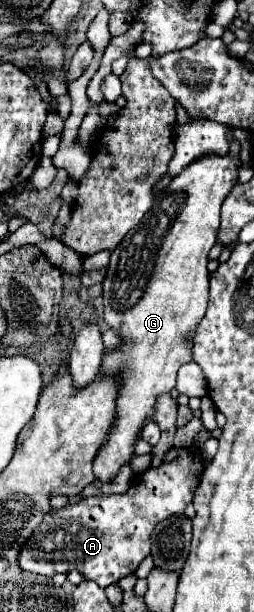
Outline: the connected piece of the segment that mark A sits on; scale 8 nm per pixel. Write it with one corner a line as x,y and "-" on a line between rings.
173,447
163,455
161,465
143,471
127,493
93,495
63,509
51,509
21,547
19,567
45,577
77,569
83,579
91,579
99,587
117,583
121,577
135,573
149,555
155,525
169,515
183,515
185,507
193,501
205,465
207,461
197,447

